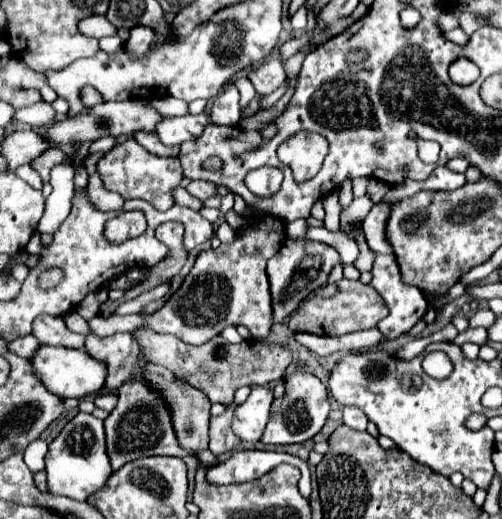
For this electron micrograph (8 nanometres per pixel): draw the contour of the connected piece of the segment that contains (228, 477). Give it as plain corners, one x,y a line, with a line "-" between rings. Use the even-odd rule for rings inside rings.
238,450
228,458
220,460
206,468
206,482
208,484
232,484
232,482
250,482
262,478
266,472
274,470
280,464
292,464
300,470
298,488
304,498
310,496
310,470
304,460
288,452
266,452
266,450

